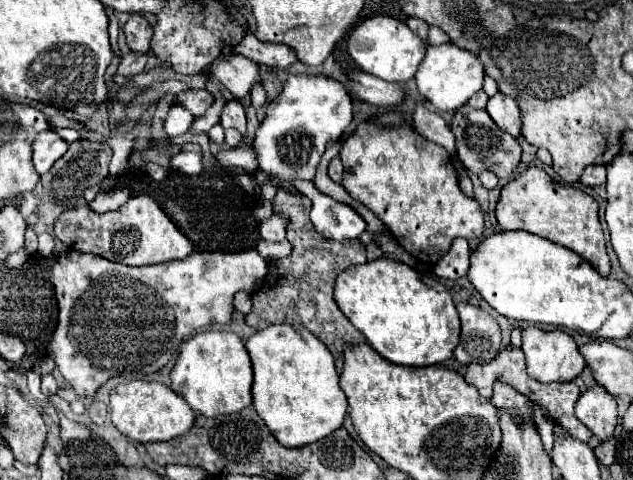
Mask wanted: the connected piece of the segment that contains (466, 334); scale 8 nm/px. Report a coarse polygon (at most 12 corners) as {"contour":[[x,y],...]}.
{"contour":[[458,304],[462,334],[452,358],[462,366],[500,352],[496,320]]}

